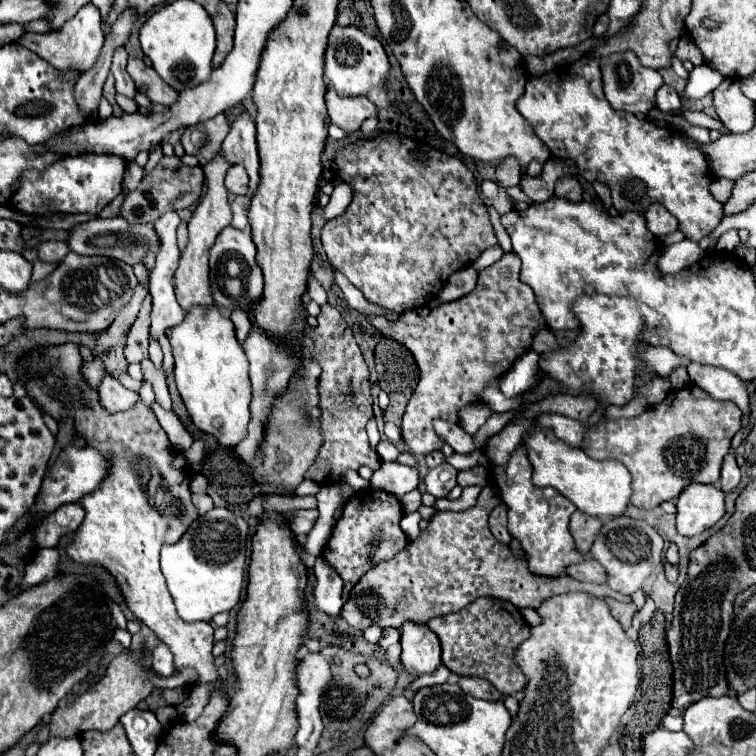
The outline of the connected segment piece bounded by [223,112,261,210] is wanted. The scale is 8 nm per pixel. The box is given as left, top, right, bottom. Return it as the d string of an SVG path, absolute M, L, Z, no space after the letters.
M249 112L241 114L233 124L231 132L223 140L223 154L229 158L233 164L243 164L247 174L249 174L249 192L247 192L247 206L245 210L251 208L251 200L259 188L261 174L259 174L259 154L257 154L257 142L255 142L255 124Z

